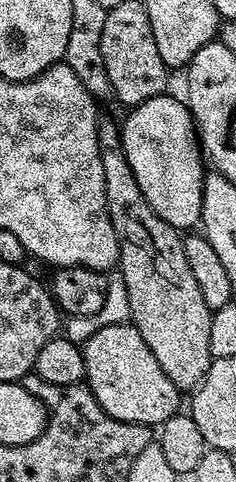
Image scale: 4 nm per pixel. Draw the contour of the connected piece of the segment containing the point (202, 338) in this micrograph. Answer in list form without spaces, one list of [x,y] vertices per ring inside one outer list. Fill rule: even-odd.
[[[97,116],[96,138],[102,159],[106,211],[110,215],[110,223],[114,227],[114,235],[120,248],[118,271],[126,283],[130,324],[138,331],[138,335],[142,335],[142,339],[146,339],[146,347],[150,347],[154,359],[158,359],[158,364],[162,366],[162,371],[166,371],[170,383],[174,383],[174,387],[181,391],[195,391],[202,383],[202,379],[206,379],[206,371],[210,371],[214,360],[210,349],[210,329],[214,310],[206,307],[206,299],[202,299],[202,290],[198,287],[194,274],[190,272],[190,263],[186,263],[181,230],[170,227],[170,223],[158,219],[150,203],[146,203],[146,195],[142,195],[142,187],[138,187],[138,181],[134,179],[130,165],[126,163],[120,130],[121,126],[117,122],[115,125],[108,117]]]

